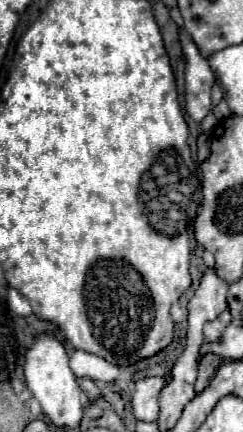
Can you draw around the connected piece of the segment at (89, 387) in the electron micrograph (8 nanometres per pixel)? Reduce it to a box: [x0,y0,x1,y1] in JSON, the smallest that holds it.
[79,379,101,403]

